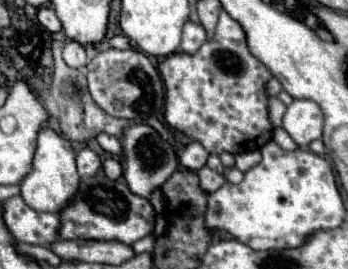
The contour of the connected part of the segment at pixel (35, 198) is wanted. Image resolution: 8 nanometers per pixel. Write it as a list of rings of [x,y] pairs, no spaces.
[[[42,128],[38,134],[38,148],[32,162],[32,172],[22,180],[22,198],[30,208],[36,212],[62,212],[70,200],[74,198],[76,190],[80,186],[80,176],[76,172],[76,160],[74,160],[74,148],[70,140],[64,140],[60,134],[56,134],[52,128]]]

